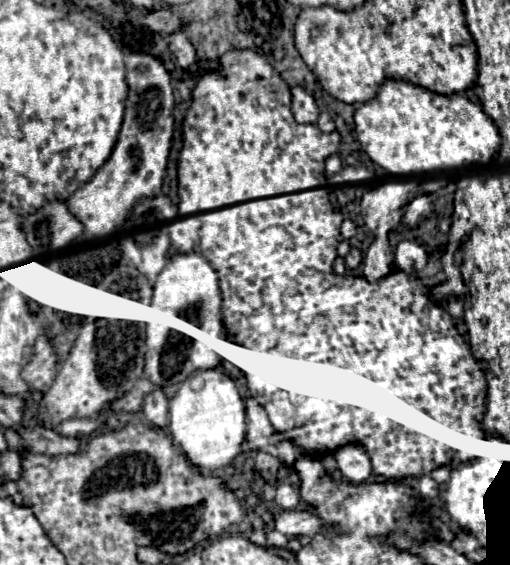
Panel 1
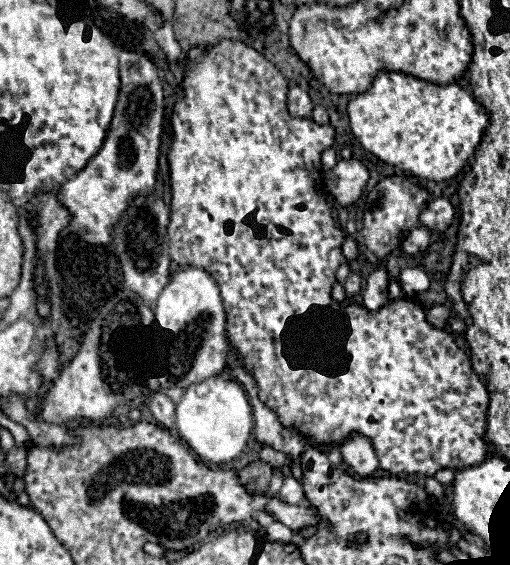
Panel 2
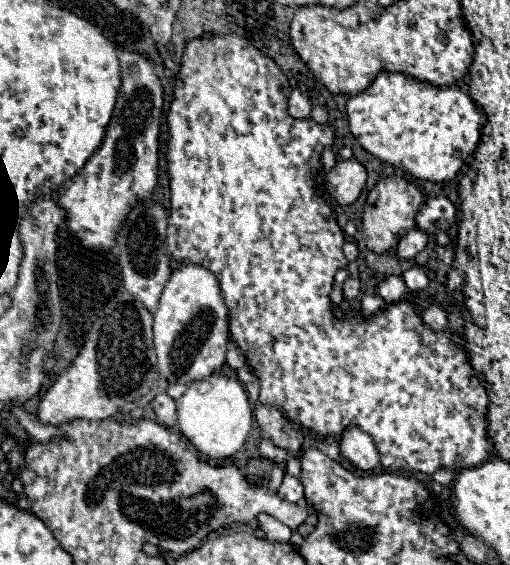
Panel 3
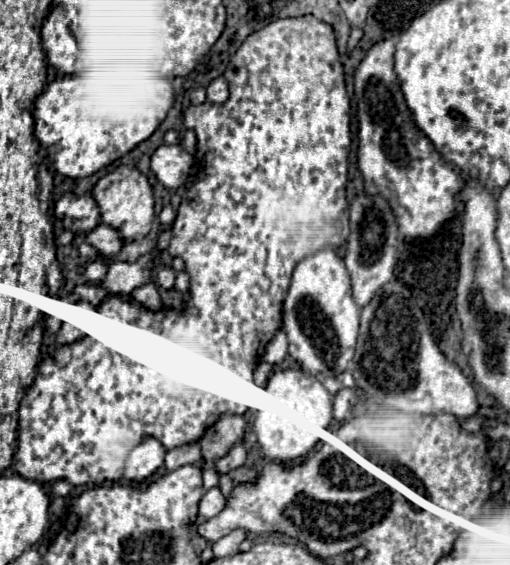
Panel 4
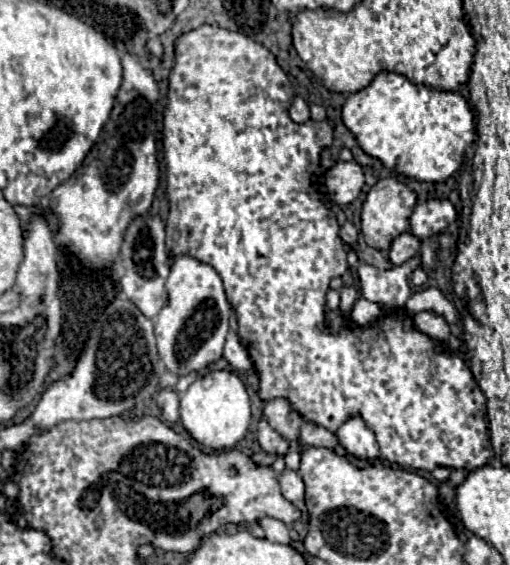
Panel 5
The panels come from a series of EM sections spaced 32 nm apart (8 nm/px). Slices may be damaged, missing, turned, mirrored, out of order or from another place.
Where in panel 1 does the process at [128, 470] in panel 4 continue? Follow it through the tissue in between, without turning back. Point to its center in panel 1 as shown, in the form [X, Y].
[353, 462]

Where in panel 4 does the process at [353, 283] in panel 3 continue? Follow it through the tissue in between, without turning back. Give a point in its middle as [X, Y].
[165, 276]

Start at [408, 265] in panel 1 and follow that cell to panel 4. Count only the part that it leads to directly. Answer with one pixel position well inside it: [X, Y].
[95, 272]

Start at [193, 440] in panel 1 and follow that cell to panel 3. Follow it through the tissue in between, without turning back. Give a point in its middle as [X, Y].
[215, 414]

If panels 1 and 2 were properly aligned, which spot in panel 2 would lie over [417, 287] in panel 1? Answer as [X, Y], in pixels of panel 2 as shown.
[419, 310]

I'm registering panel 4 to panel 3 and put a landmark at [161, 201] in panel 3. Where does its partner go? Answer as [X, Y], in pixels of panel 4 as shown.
[354, 186]

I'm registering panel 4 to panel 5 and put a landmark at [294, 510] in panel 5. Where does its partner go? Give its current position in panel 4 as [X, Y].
[208, 526]

